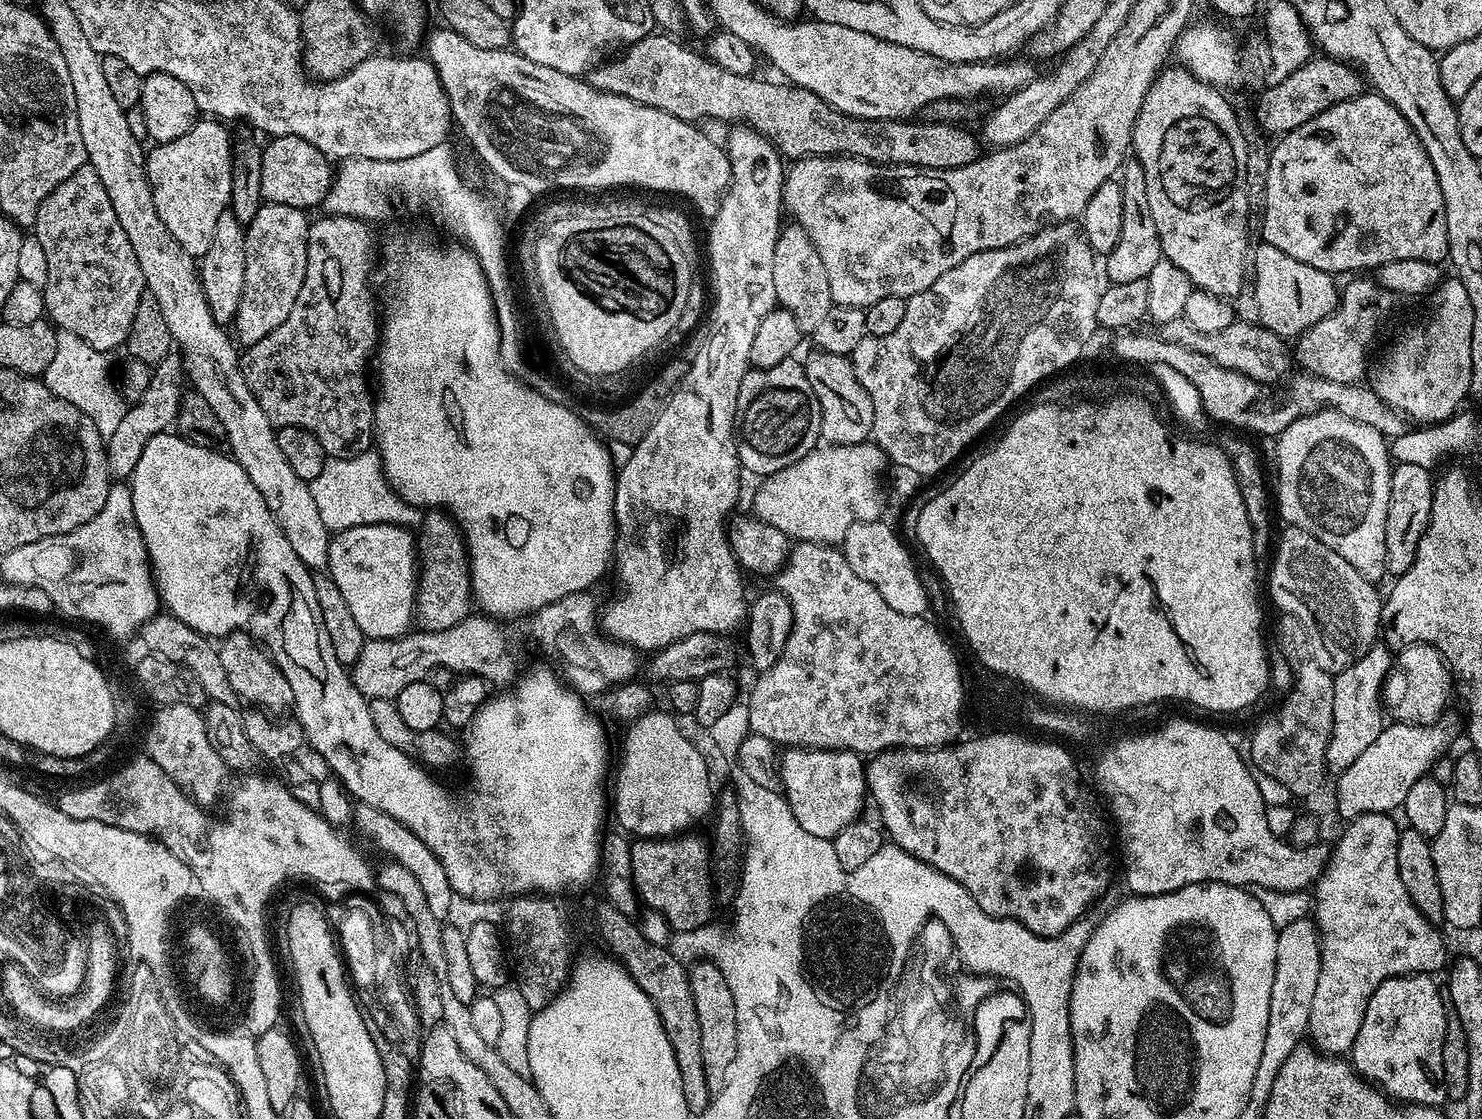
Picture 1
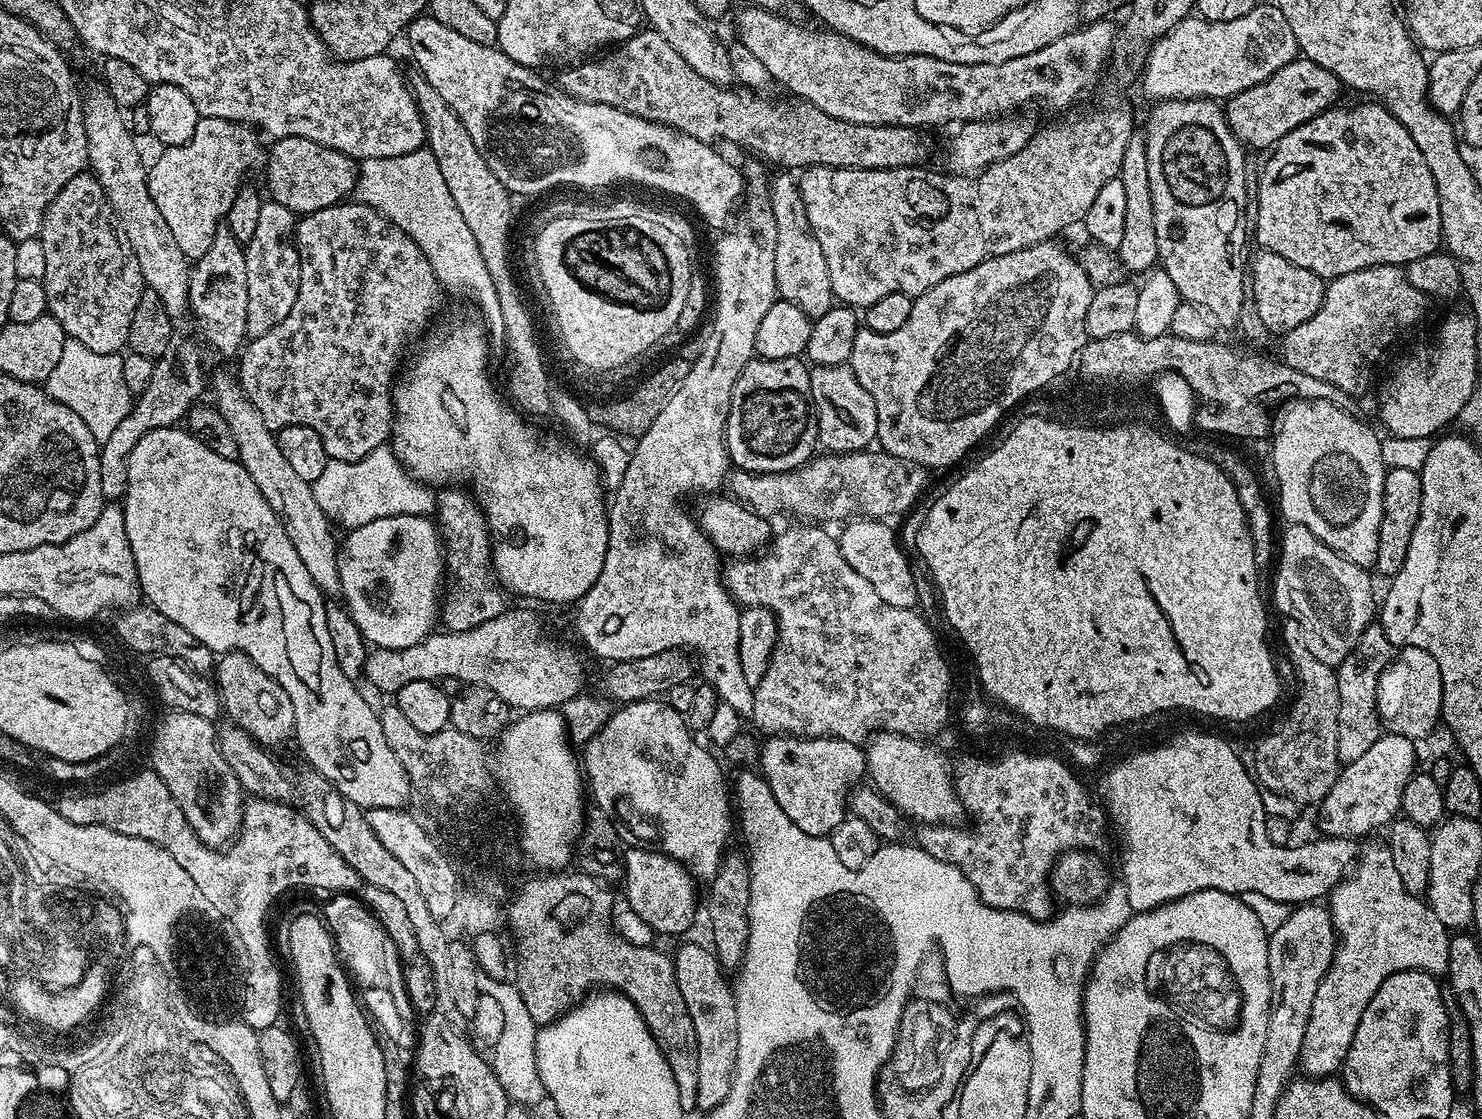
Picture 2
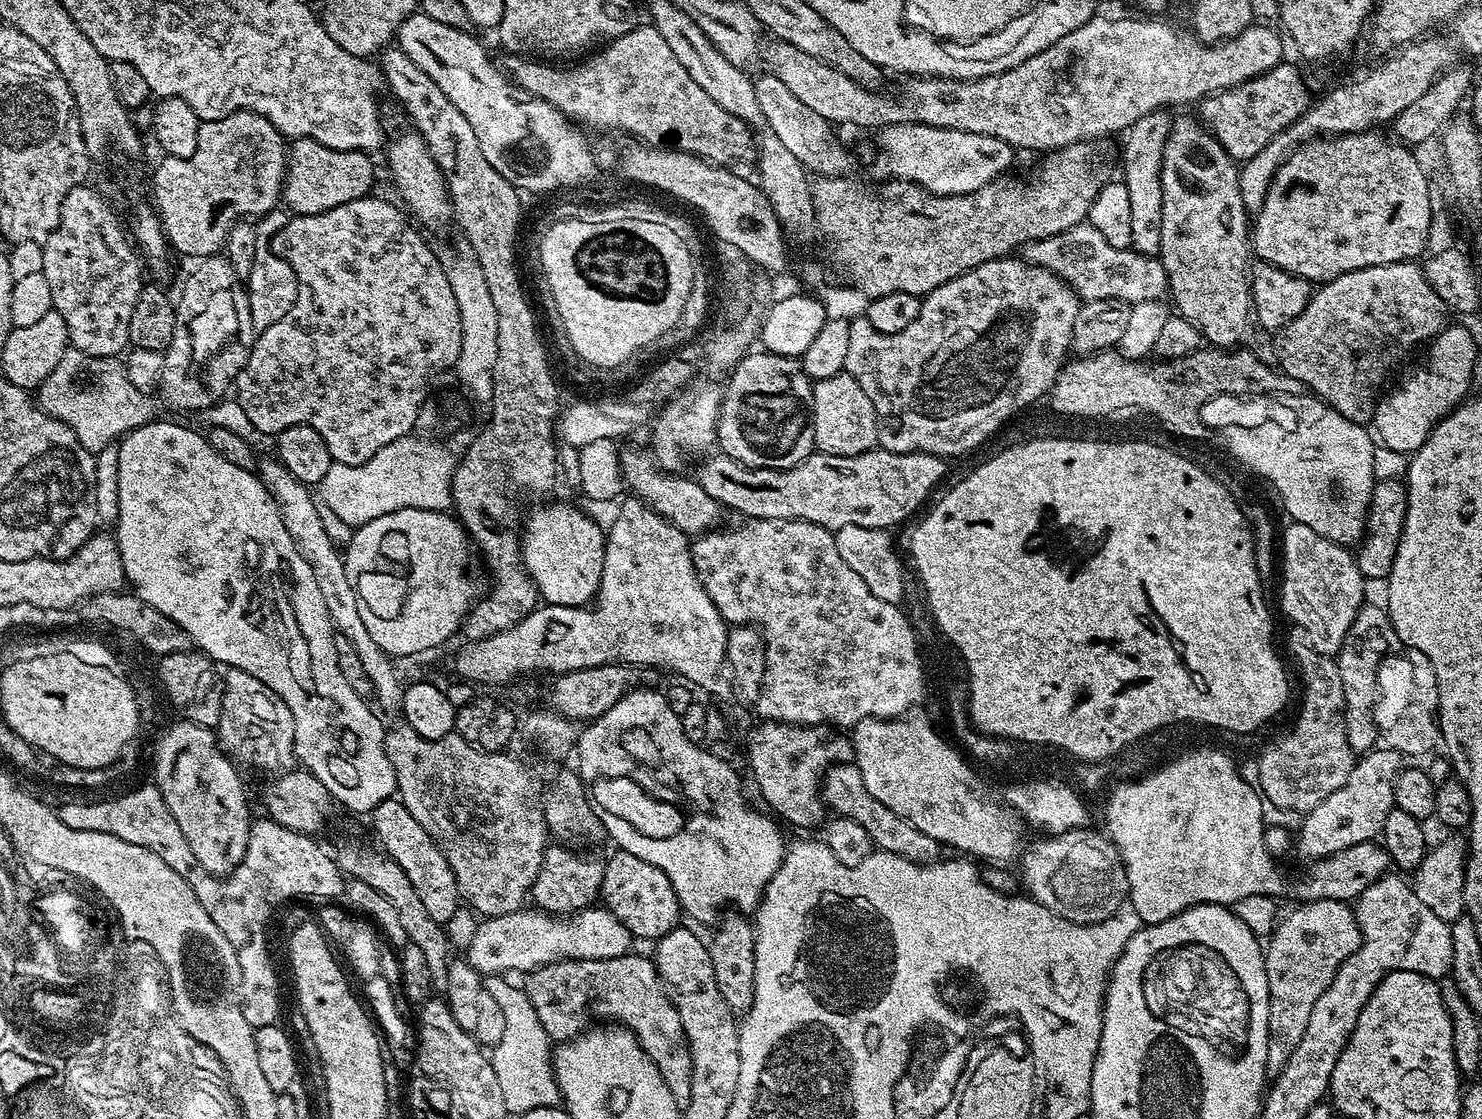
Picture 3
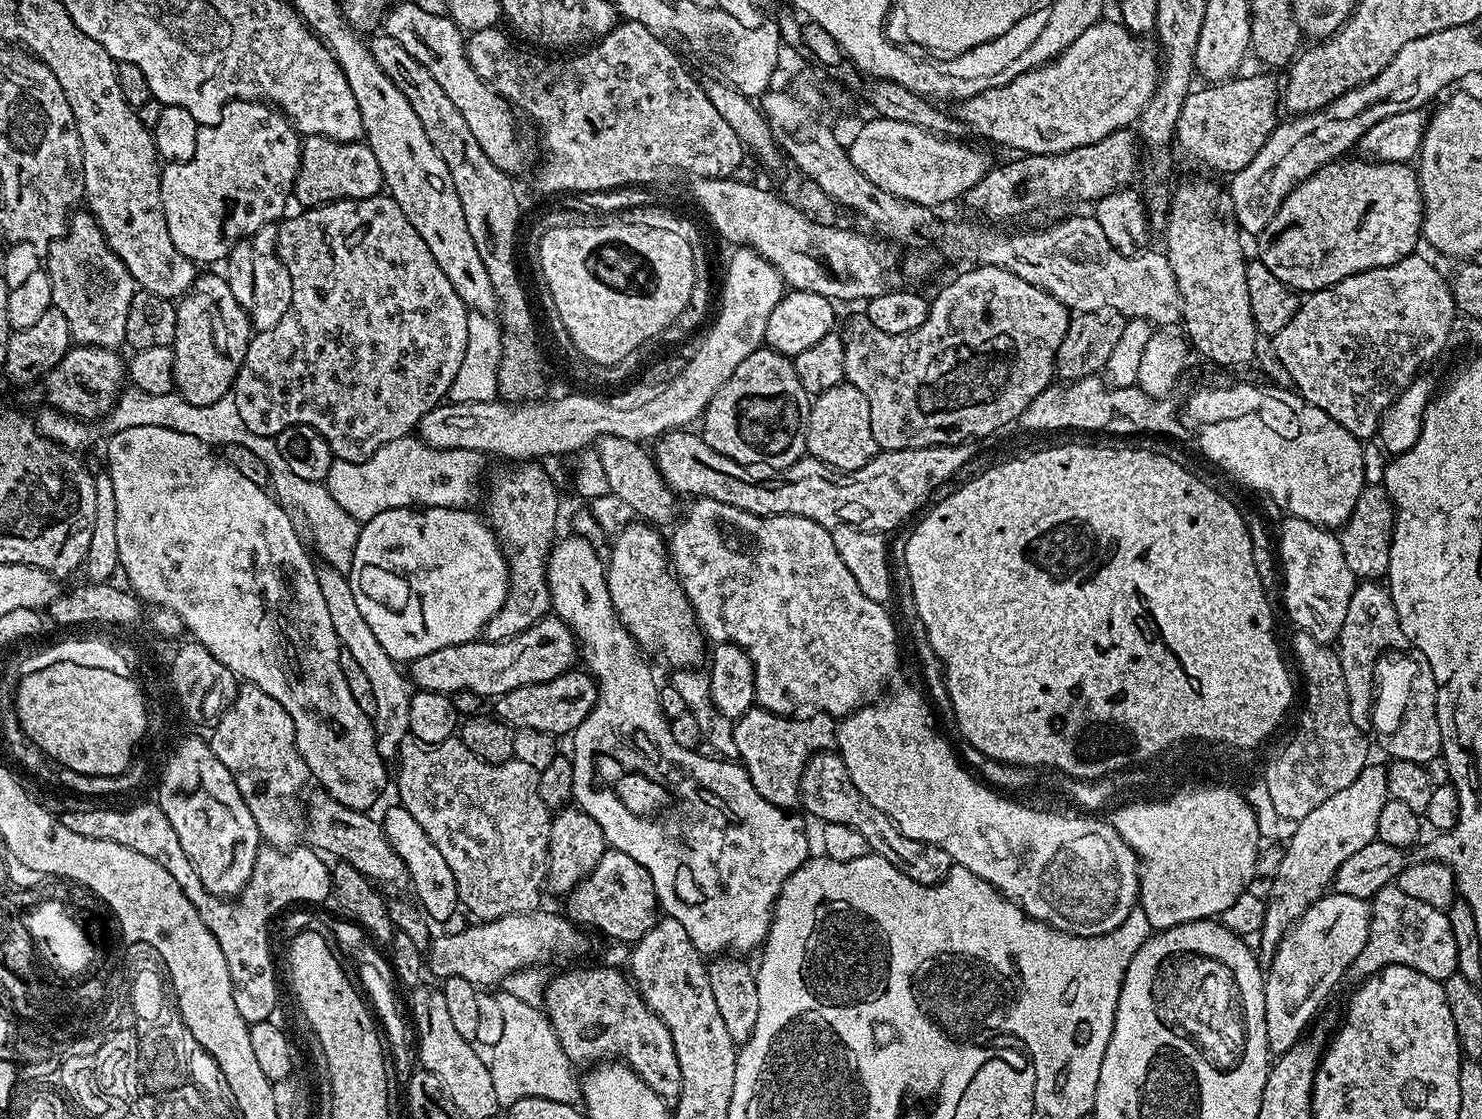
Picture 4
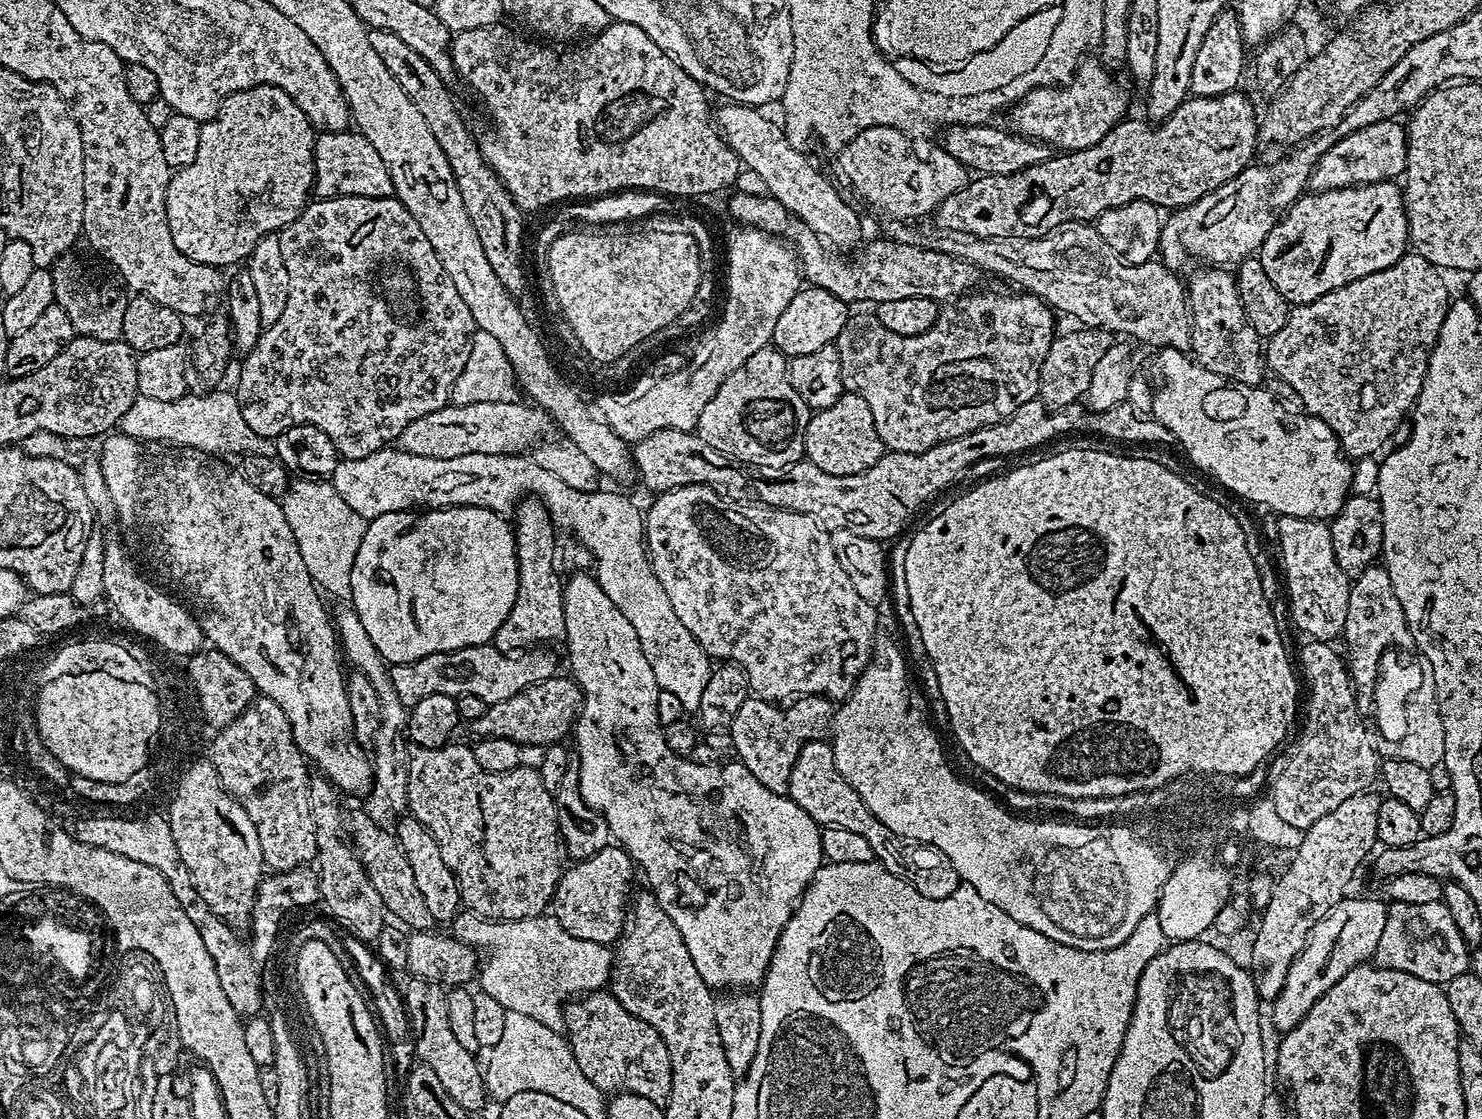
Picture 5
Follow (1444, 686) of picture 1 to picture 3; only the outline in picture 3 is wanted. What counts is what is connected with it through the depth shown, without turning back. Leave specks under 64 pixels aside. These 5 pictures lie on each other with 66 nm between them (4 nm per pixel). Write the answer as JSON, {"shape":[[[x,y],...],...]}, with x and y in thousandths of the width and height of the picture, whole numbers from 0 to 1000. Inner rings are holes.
{"shape":[[[945,582],[945,586],[934,587],[930,599],[930,621],[928,623],[928,652],[933,668],[950,676],[966,673],[966,668],[972,664],[970,634],[970,606],[965,588],[959,583]]]}

